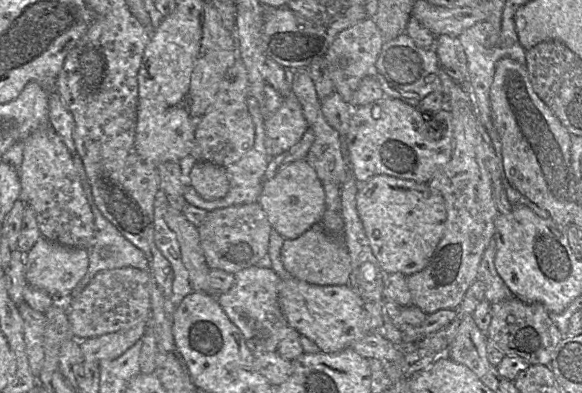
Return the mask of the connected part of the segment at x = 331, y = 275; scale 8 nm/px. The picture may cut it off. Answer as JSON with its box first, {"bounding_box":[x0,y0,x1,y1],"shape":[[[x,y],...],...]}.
{"bounding_box":[281,224,351,286],"shape":[[[321,224],[292,240],[285,240],[281,248],[281,261],[291,277],[321,286],[348,285],[351,274],[351,258],[344,241],[329,234]]]}

